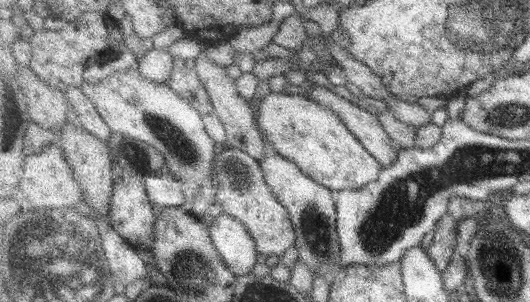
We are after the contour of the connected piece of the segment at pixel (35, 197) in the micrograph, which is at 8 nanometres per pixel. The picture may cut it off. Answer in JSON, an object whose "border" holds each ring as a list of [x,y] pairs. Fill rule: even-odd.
{"border":[[[48,145],[44,151],[26,157],[22,175],[22,199],[28,199],[30,207],[72,207],[77,209],[83,203],[83,191],[80,184],[74,179],[70,163],[64,157],[64,151],[58,145]]]}

